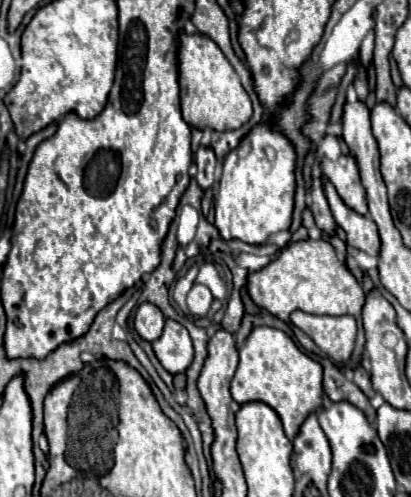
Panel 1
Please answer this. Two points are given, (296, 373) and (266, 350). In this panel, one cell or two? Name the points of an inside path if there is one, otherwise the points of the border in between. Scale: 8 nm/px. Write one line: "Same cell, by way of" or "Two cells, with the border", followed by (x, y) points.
Same cell, by way of (290, 374)

